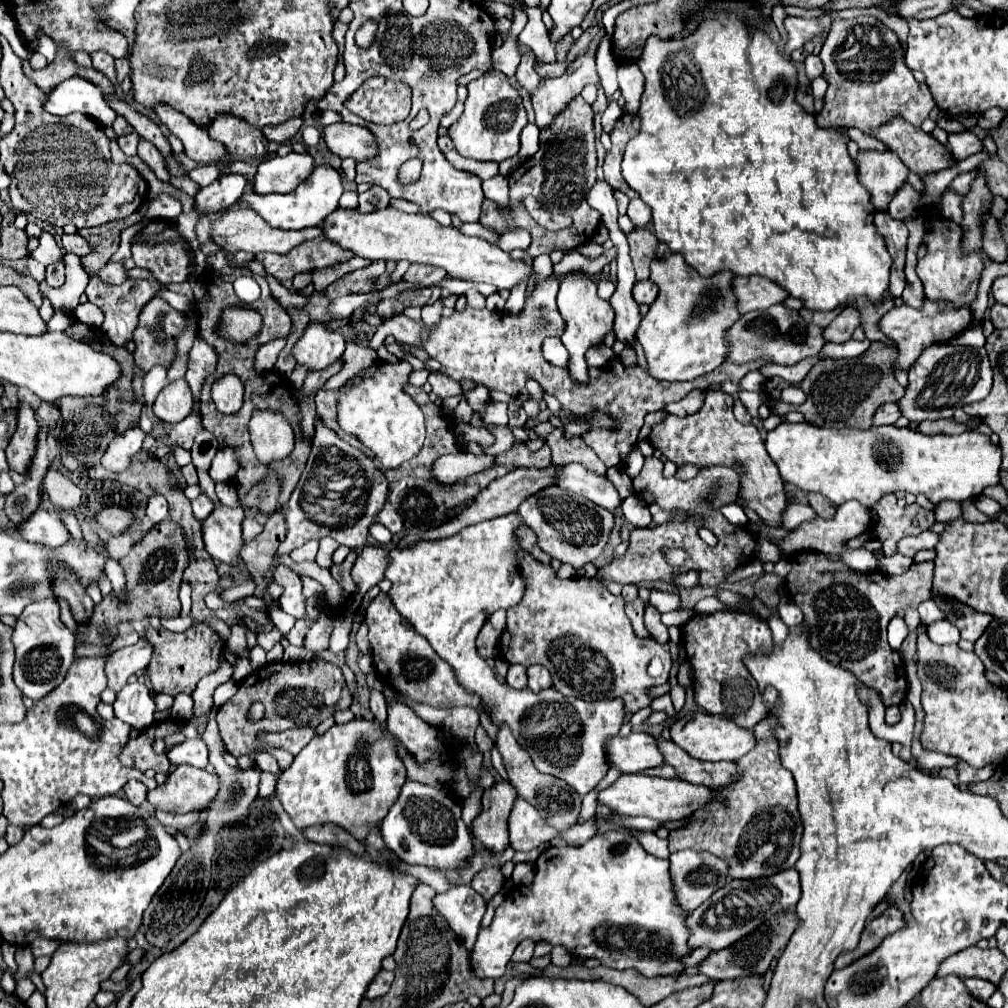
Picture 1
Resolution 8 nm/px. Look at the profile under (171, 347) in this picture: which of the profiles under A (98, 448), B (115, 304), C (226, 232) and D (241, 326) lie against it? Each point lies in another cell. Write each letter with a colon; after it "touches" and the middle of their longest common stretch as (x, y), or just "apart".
A: touches (133, 359)
B: touches (139, 313)
C: apart
D: apart

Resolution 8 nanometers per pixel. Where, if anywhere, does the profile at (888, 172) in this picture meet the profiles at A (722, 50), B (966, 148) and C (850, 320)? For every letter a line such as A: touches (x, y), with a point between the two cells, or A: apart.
A: touches (864, 187)
B: apart
C: apart

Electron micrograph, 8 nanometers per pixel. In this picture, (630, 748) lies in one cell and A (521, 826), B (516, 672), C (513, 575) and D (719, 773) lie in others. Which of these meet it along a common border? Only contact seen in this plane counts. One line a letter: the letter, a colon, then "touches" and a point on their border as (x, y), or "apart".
A: apart
B: apart
C: touches (604, 749)
D: touches (660, 750)

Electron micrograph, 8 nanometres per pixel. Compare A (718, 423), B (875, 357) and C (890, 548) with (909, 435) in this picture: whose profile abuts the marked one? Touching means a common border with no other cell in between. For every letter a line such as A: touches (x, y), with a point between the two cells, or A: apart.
A: touches (773, 462)
B: touches (837, 427)
C: touches (880, 499)

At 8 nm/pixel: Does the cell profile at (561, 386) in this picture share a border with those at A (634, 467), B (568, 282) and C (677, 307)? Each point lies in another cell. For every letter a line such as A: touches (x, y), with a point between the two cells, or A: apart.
A: touches (628, 454)
B: touches (558, 308)
C: touches (685, 380)

